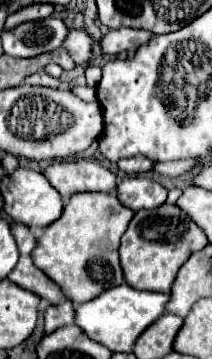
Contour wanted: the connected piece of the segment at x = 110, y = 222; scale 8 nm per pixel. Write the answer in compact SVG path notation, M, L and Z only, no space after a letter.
M75 194L67 202L63 216L47 226L37 240L37 248L33 250L35 266L57 282L75 304L97 298L103 290L119 286L125 280L117 250L133 214L115 194Z

